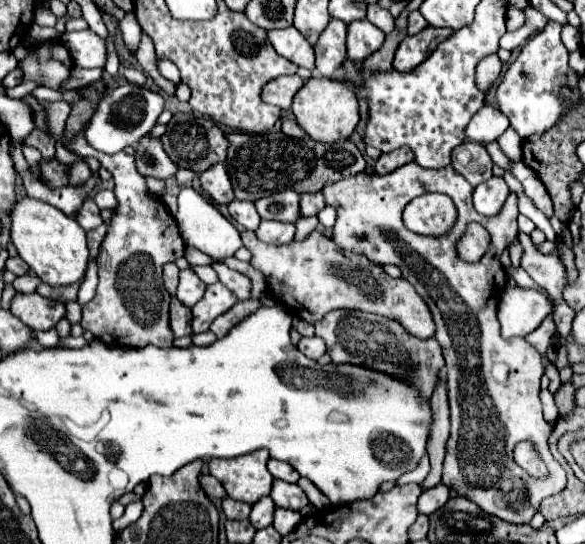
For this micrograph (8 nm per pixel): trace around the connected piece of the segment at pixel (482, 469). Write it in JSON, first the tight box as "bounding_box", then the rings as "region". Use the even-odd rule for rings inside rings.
{"bounding_box":[323,163,565,523],"region":[[[407,163],[403,167],[399,167],[397,171],[391,171],[389,175],[377,175],[377,173],[357,173],[355,177],[337,181],[329,187],[323,189],[323,195],[327,199],[327,205],[335,207],[339,217],[337,223],[333,227],[333,241],[345,249],[351,251],[363,251],[371,261],[381,263],[381,265],[397,265],[403,271],[403,279],[407,279],[415,291],[425,299],[425,303],[429,305],[435,325],[437,325],[437,333],[435,339],[441,343],[443,347],[443,357],[447,361],[447,391],[449,391],[449,409],[451,409],[451,435],[447,441],[447,455],[445,455],[445,467],[443,467],[443,483],[451,489],[455,489],[461,497],[477,503],[485,513],[495,515],[507,523],[529,523],[531,517],[537,513],[539,503],[549,497],[549,495],[557,495],[561,489],[565,489],[565,471],[563,467],[553,459],[551,451],[549,451],[549,435],[551,435],[551,427],[545,423],[543,413],[541,413],[541,401],[539,401],[539,381],[545,373],[545,365],[543,359],[539,355],[539,351],[535,347],[531,347],[523,337],[511,337],[511,339],[503,339],[501,331],[499,331],[499,321],[497,321],[497,303],[499,297],[505,289],[507,283],[507,273],[499,263],[499,255],[503,253],[505,247],[511,245],[511,241],[517,237],[517,195],[511,193],[501,209],[499,215],[495,217],[483,217],[475,211],[473,203],[471,203],[471,193],[473,187],[469,185],[469,181],[461,175],[457,175],[457,171],[453,171],[453,167],[445,167],[445,169],[423,169],[417,167],[417,163]],[[423,193],[445,193],[447,197],[453,199],[457,211],[461,211],[461,219],[455,221],[455,227],[451,227],[451,231],[447,231],[441,237],[431,237],[431,235],[415,235],[411,231],[405,229],[403,221],[401,221],[401,213],[405,209],[405,205]],[[467,223],[481,223],[489,233],[491,233],[491,249],[483,255],[481,261],[477,263],[465,263],[457,257],[455,253],[455,243],[457,239],[463,235]],[[519,441],[533,441],[539,455],[543,457],[545,463],[551,463],[549,467],[549,475],[543,479],[535,479],[531,475],[527,475],[519,465],[515,465],[513,461],[513,447]]]}

